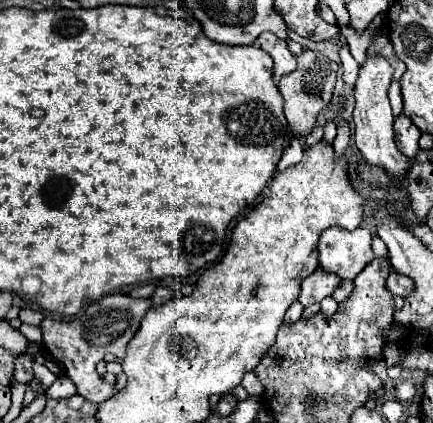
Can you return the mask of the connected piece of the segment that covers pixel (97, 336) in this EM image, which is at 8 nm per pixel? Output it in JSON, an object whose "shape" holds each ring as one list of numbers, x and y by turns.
{"shape":[[108,294,108,296,100,298,98,302,90,304,84,310,82,320,78,320,78,318,72,322,52,320,52,318,42,320,40,328,42,328,44,346,46,346,48,354,52,354,58,360,64,374,76,384,78,394,82,394,84,398,88,398,94,404,104,402,106,398,110,398,114,394,112,384,106,384,100,380,100,376,96,372,96,364,106,354,124,358,126,346,132,340,132,336,136,334,136,330,140,328,140,322,142,322,144,314,150,310,150,306,152,306,150,298,132,298,128,294]]}

